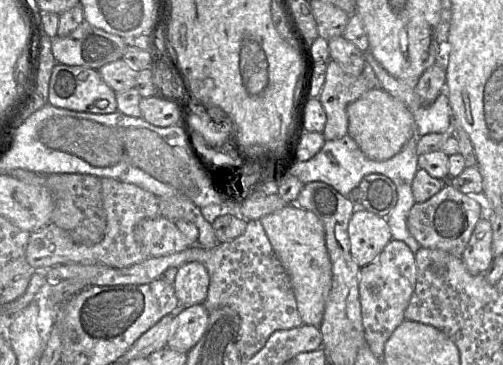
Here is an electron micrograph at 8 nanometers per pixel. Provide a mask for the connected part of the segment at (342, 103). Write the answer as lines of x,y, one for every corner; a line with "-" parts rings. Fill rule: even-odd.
328,61
325,83
318,97
327,118
322,132
326,141
348,134
347,106
369,90
370,83
362,75
348,74
336,61

